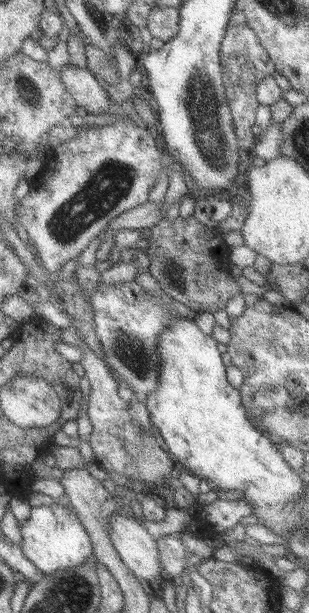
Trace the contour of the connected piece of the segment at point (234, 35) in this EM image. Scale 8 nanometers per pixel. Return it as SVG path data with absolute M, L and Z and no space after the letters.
M233 22L228 23L222 37L219 46L219 63L224 94L235 131L236 146L238 146L238 149L250 151L255 143L251 127L255 124L254 113L259 105L255 97L255 88L264 77L271 76L275 71L273 64L268 60L253 32L244 24Z

